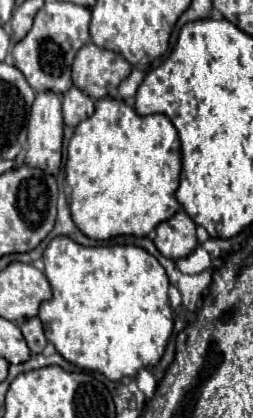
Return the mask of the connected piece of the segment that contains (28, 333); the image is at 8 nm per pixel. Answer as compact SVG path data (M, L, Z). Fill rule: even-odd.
M32 317L32 319L26 319L22 325L20 325L22 333L24 333L24 339L30 347L32 353L42 353L42 349L46 347L46 337L44 337L44 329L42 329L42 323L38 317Z

